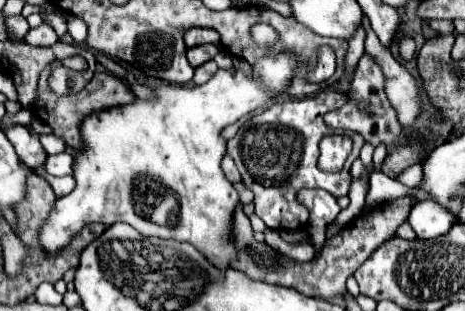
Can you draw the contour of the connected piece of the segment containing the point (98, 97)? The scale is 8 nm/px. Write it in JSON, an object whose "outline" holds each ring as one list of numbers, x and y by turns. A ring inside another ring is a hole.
{"outline":[[53,61,53,63,49,63,49,65,43,69,43,73,41,73,41,77,39,77,37,99,35,99,35,103,33,103,29,109,31,109,31,113,33,113,39,121,47,123,47,125,53,129,53,135,61,137,61,139,63,139,67,145,71,145,73,149,79,149,79,147,81,147,79,125,81,125,81,121,83,121,85,115,89,115,89,113,93,113,93,111,99,111,99,109,107,109,107,107,131,103,131,101,135,99,135,95,133,95,131,89,129,89,123,81,119,81,115,75,103,71,103,73,95,73,93,79,85,85,85,89,83,89,81,93,59,97,59,95,55,95,55,93,47,87,47,77,49,77,51,69,57,67,57,65,65,65,65,61],[119,85,121,85,121,89,119,89]]}

